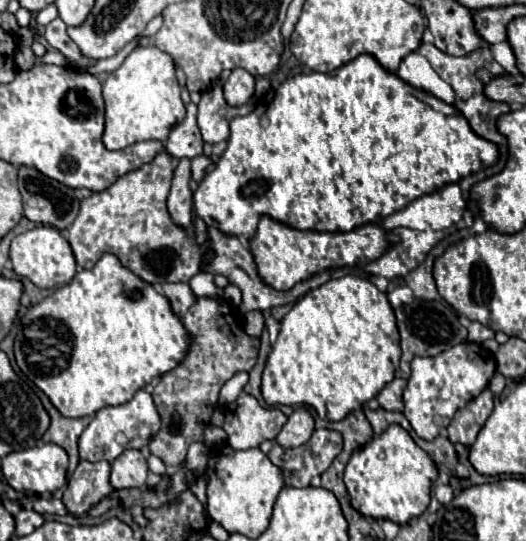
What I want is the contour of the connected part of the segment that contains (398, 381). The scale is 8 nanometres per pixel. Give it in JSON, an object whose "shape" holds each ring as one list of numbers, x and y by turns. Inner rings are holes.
{"shape":[[395,378,393,382,389,382,377,396,377,402,385,408,385,410,393,410,393,412,401,412,403,410,403,392,405,392,407,380,403,378]]}

